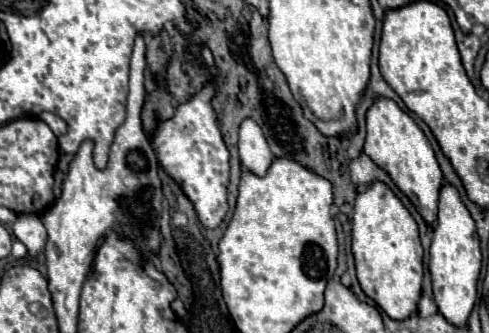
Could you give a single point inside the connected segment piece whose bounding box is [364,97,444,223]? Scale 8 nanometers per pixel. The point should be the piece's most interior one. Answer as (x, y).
(393, 140)

